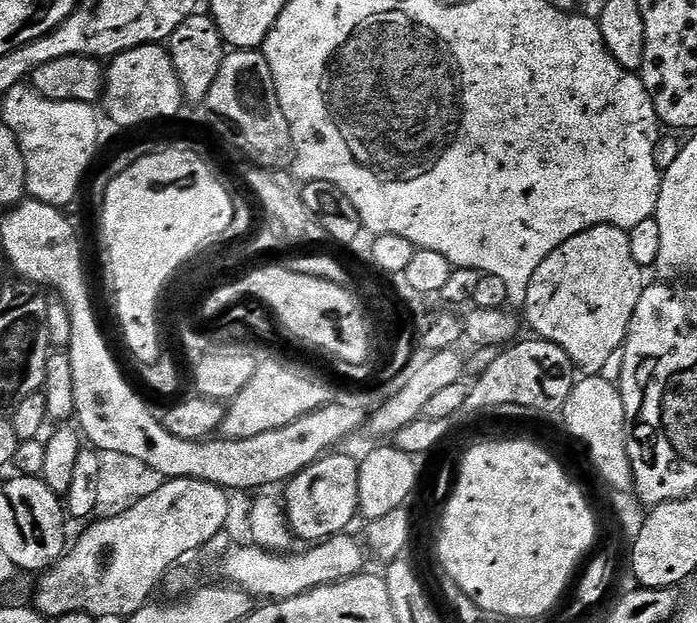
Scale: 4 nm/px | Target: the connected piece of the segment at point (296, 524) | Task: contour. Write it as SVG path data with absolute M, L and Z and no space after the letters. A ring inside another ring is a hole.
M336 450L331 454L325 454L315 460L306 470L302 470L297 476L287 481L284 488L284 507L288 514L288 521L293 532L304 542L319 542L327 540L330 536L341 535L352 524L352 519L357 519L360 503L358 502L358 474L360 465L357 457L347 456L346 453Z

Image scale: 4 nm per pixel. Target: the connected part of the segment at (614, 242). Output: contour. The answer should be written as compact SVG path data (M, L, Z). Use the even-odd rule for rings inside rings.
M599 224L590 230L582 230L582 234L574 234L574 238L566 238L558 250L534 270L534 278L530 278L530 290L526 290L526 302L522 309L523 319L533 328L535 335L541 340L549 340L560 344L566 354L576 363L577 369L584 374L600 374L608 363L617 359L624 347L624 340L630 330L630 318L634 318L634 310L638 310L638 298L642 298L646 287L645 269L634 262L634 253L630 250L630 238L627 231L613 224Z

